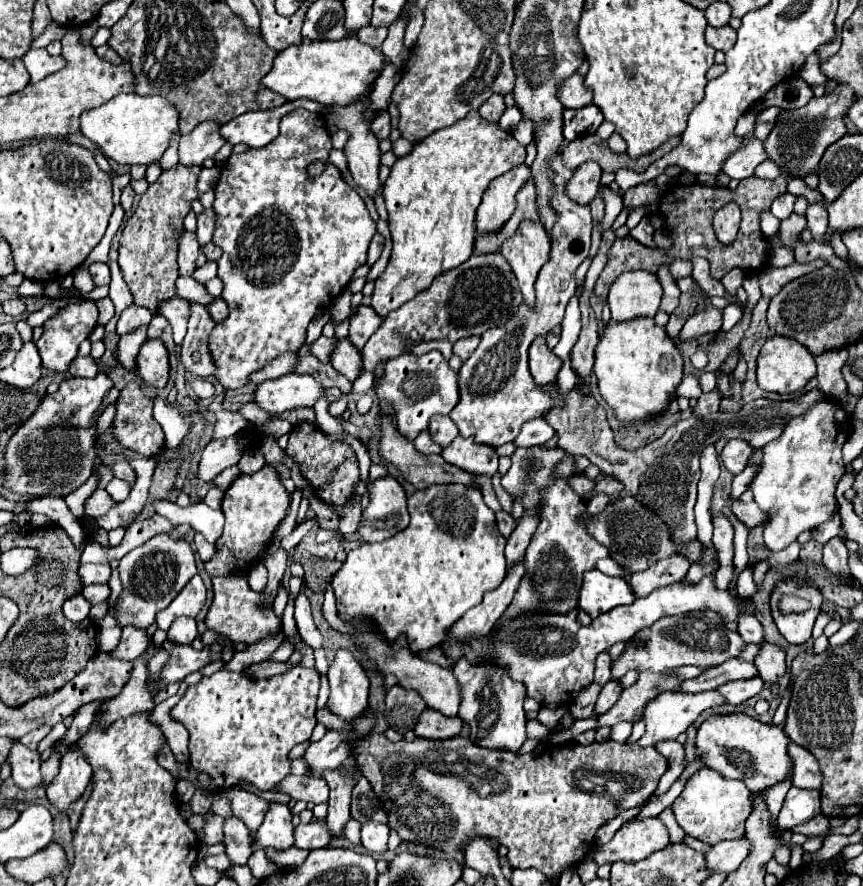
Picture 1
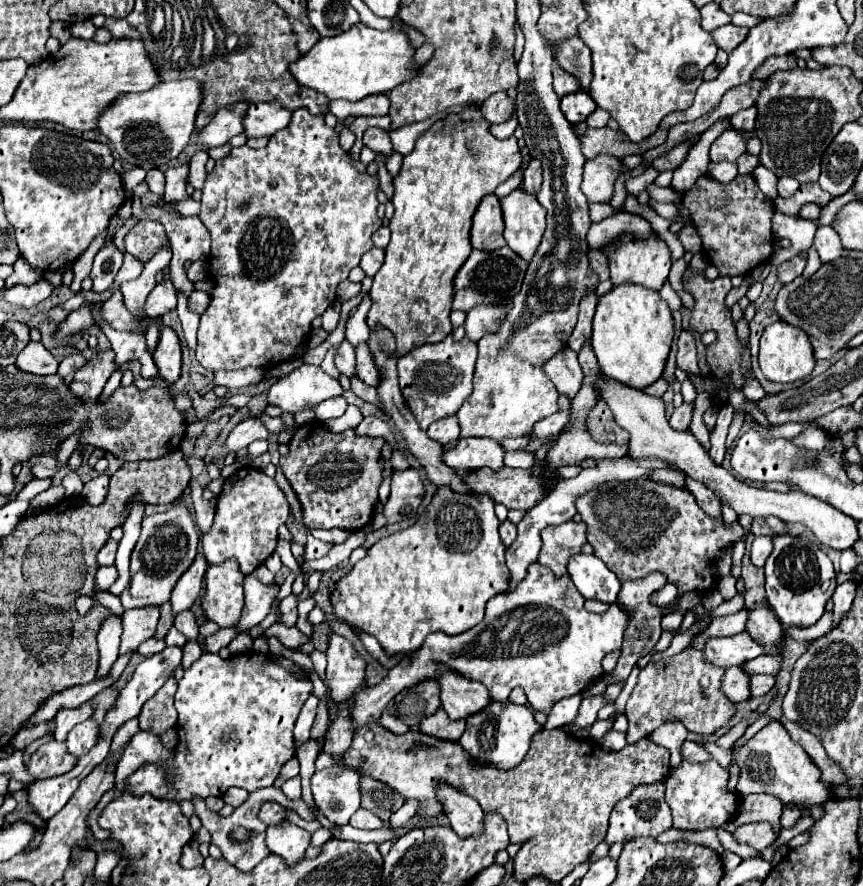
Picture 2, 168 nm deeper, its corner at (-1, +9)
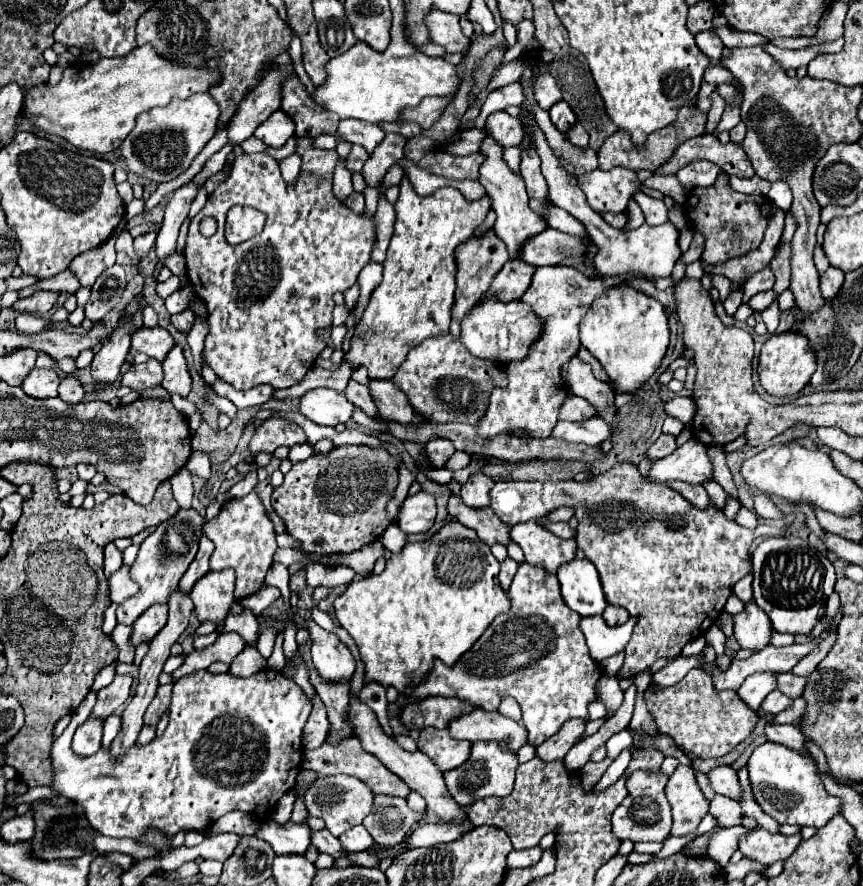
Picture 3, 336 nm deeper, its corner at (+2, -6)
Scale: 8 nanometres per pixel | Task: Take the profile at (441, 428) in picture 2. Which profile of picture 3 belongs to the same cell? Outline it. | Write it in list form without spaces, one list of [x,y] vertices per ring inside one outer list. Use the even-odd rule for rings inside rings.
[[[445,438],[429,440],[429,442],[425,444],[425,448],[427,448],[429,464],[431,464],[433,468],[443,468],[443,466],[447,464],[447,460],[449,460],[449,458],[453,456],[453,452],[455,452],[453,444],[451,444],[449,440],[445,440]]]

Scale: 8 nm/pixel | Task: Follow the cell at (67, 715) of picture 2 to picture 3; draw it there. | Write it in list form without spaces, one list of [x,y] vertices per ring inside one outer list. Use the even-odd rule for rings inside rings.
[[[129,674],[115,676],[115,680],[109,686],[97,692],[97,704],[91,714],[97,718],[107,718],[113,712],[117,712],[131,694],[131,680],[133,678]]]

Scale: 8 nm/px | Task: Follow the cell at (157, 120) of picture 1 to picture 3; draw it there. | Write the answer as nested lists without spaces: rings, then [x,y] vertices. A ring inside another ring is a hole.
[[[209,92],[193,94],[185,100],[171,100],[163,108],[153,108],[149,114],[141,114],[137,118],[135,130],[123,140],[119,148],[127,170],[155,180],[157,184],[177,178],[189,168],[193,158],[217,132],[219,114],[219,104]]]

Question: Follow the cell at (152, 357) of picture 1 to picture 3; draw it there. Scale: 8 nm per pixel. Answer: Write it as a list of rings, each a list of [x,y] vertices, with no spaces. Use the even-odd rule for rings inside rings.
[[[175,346],[165,362],[163,362],[163,372],[165,372],[165,380],[163,380],[163,388],[167,392],[177,392],[181,396],[187,396],[191,392],[191,376],[189,376],[189,368],[185,366],[185,356],[181,346]]]

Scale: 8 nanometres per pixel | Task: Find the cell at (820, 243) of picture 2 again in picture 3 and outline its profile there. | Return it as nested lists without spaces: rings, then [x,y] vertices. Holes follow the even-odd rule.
[[[829,268],[823,276],[821,276],[821,294],[825,300],[833,302],[837,296],[839,296],[839,290],[843,286],[843,280],[845,280],[845,274],[837,268]]]

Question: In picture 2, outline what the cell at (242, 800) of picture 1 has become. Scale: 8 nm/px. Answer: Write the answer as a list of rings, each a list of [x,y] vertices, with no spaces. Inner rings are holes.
[[[266,801],[260,807],[260,821],[264,821],[266,825],[276,825],[276,823],[280,823],[284,819],[286,819],[286,813],[284,813],[284,807],[280,803]]]

